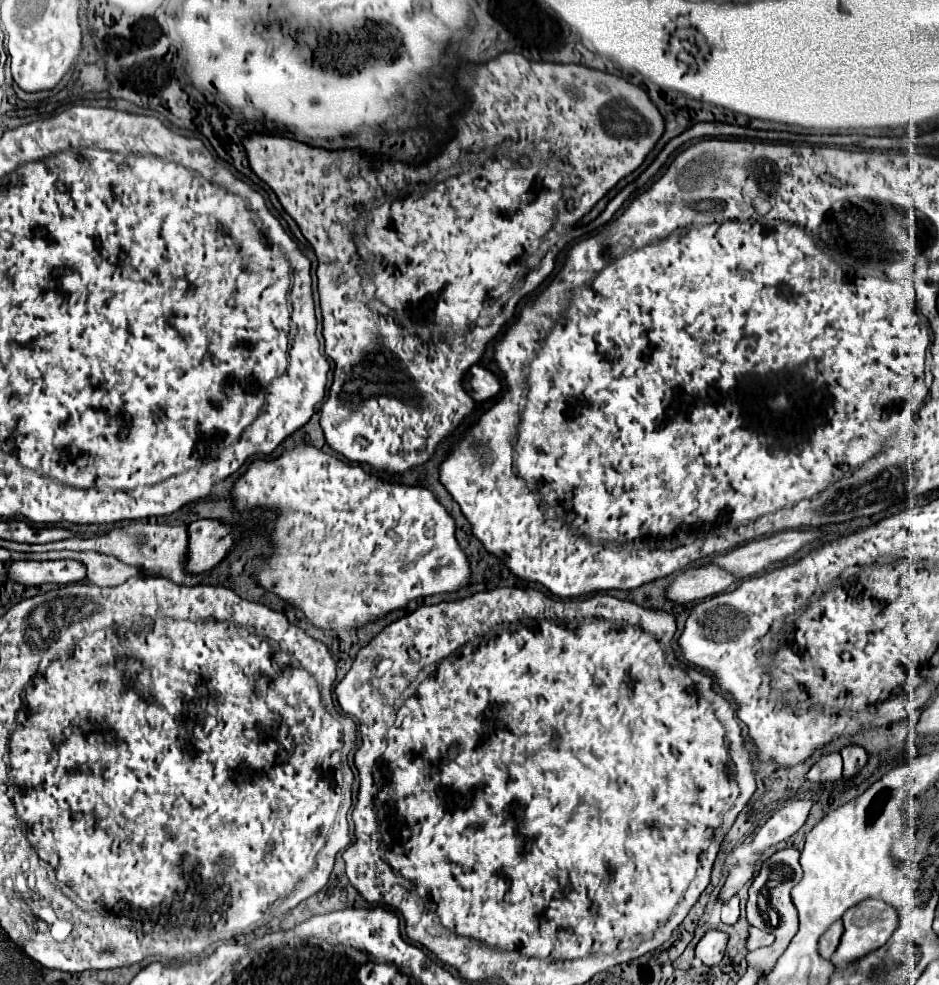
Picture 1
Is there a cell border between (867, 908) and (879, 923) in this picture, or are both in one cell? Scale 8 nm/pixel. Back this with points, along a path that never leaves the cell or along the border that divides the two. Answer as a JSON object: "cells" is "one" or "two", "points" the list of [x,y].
{"cells":"one","points":[[873,916]]}

